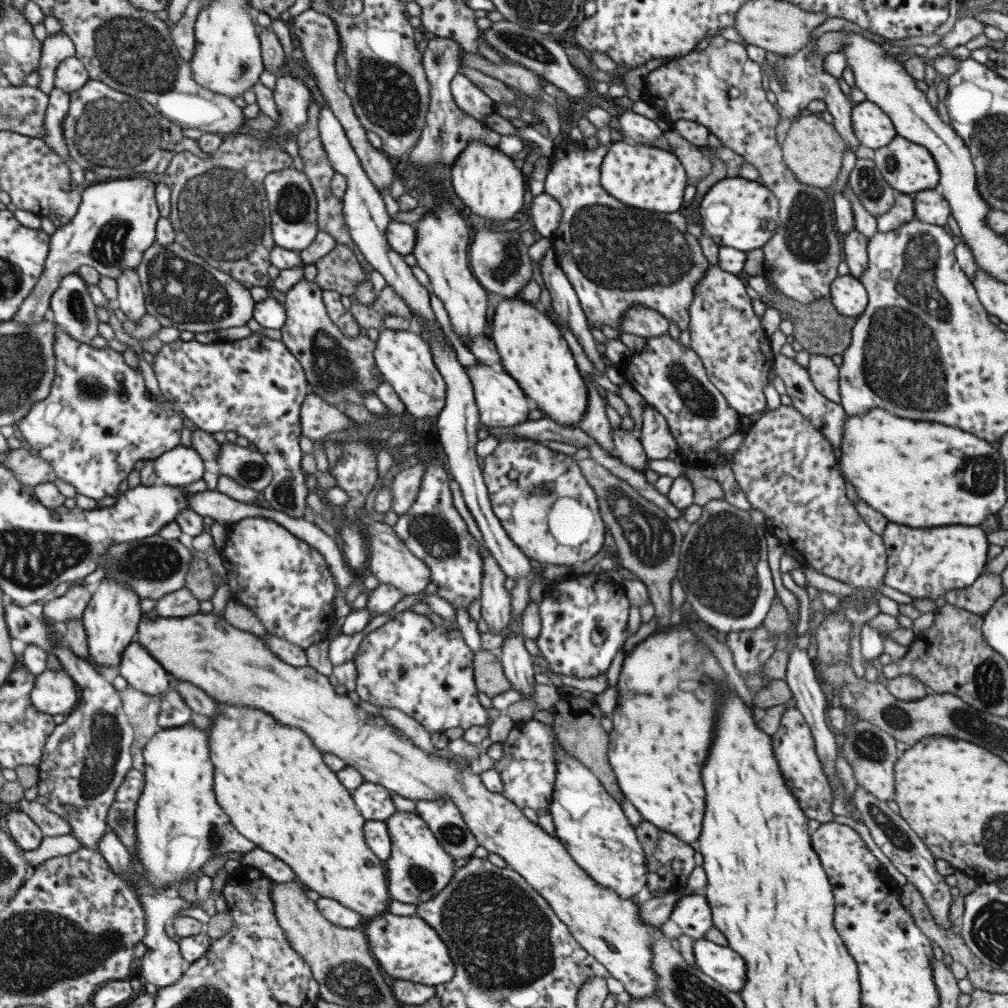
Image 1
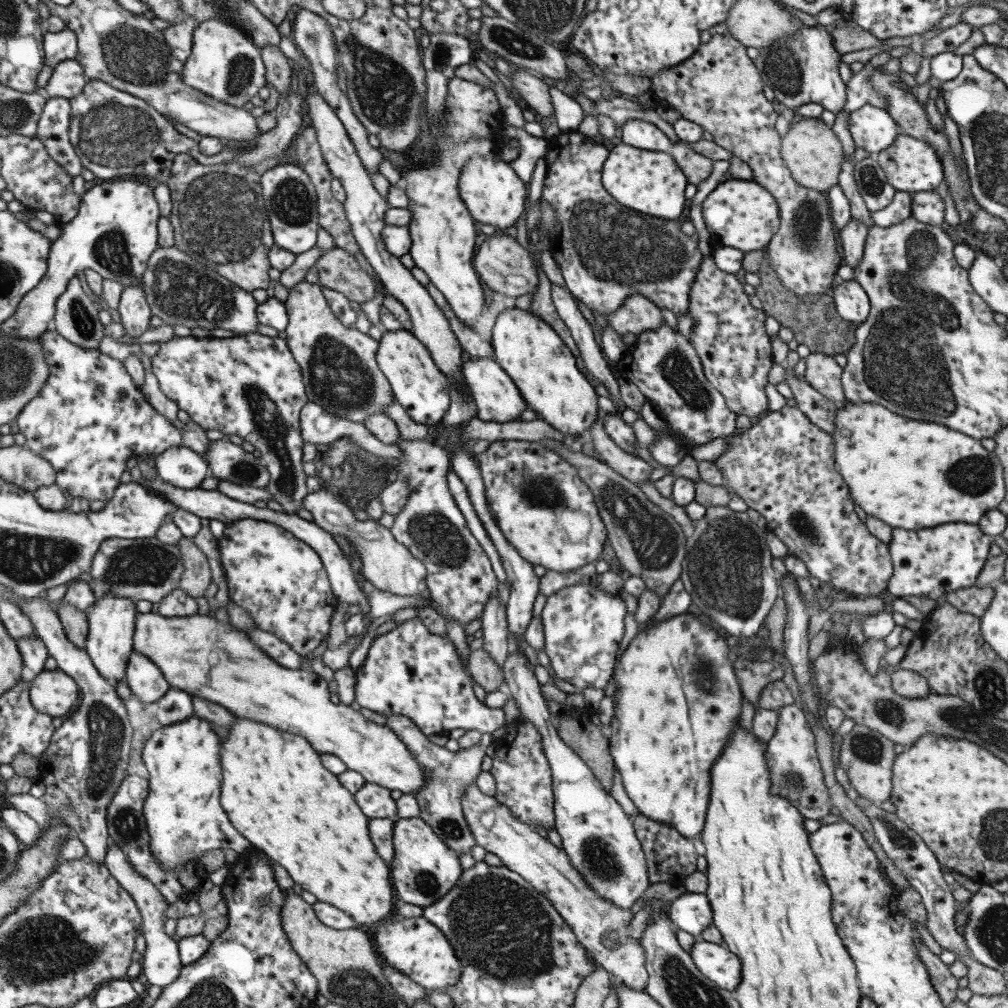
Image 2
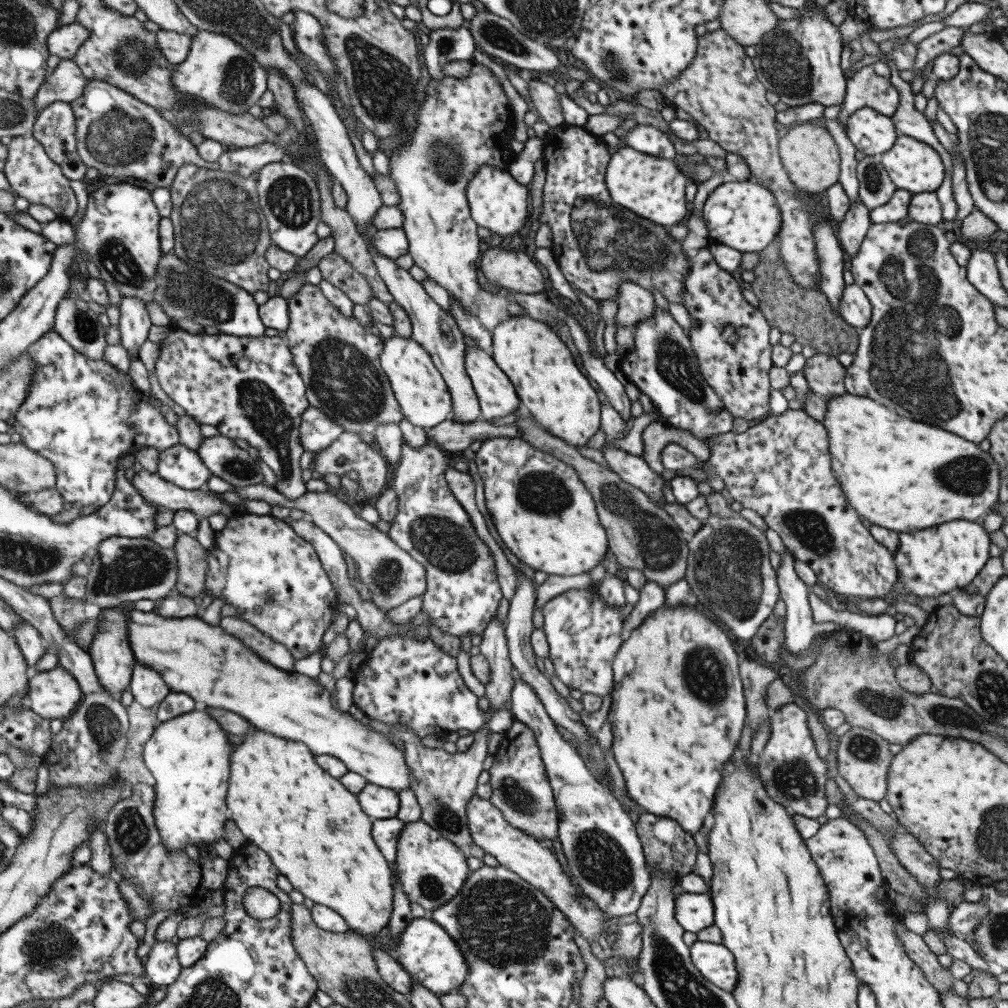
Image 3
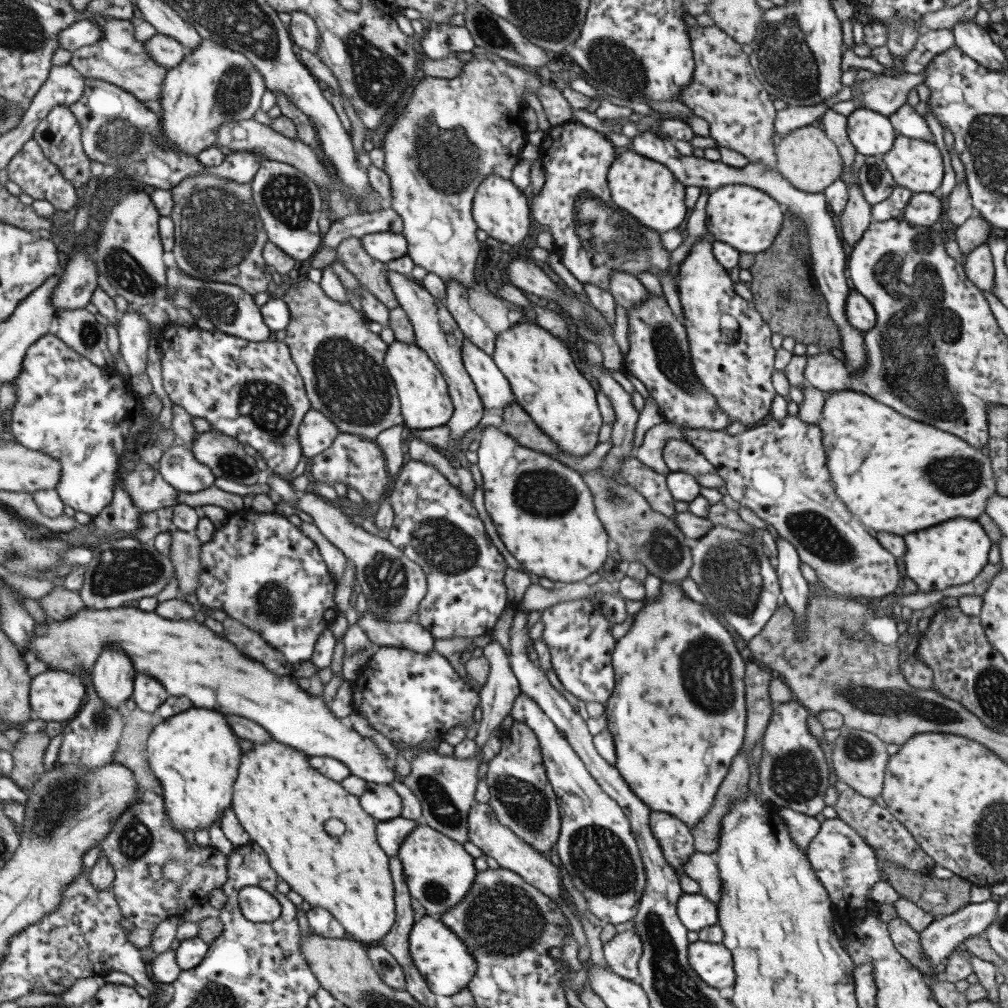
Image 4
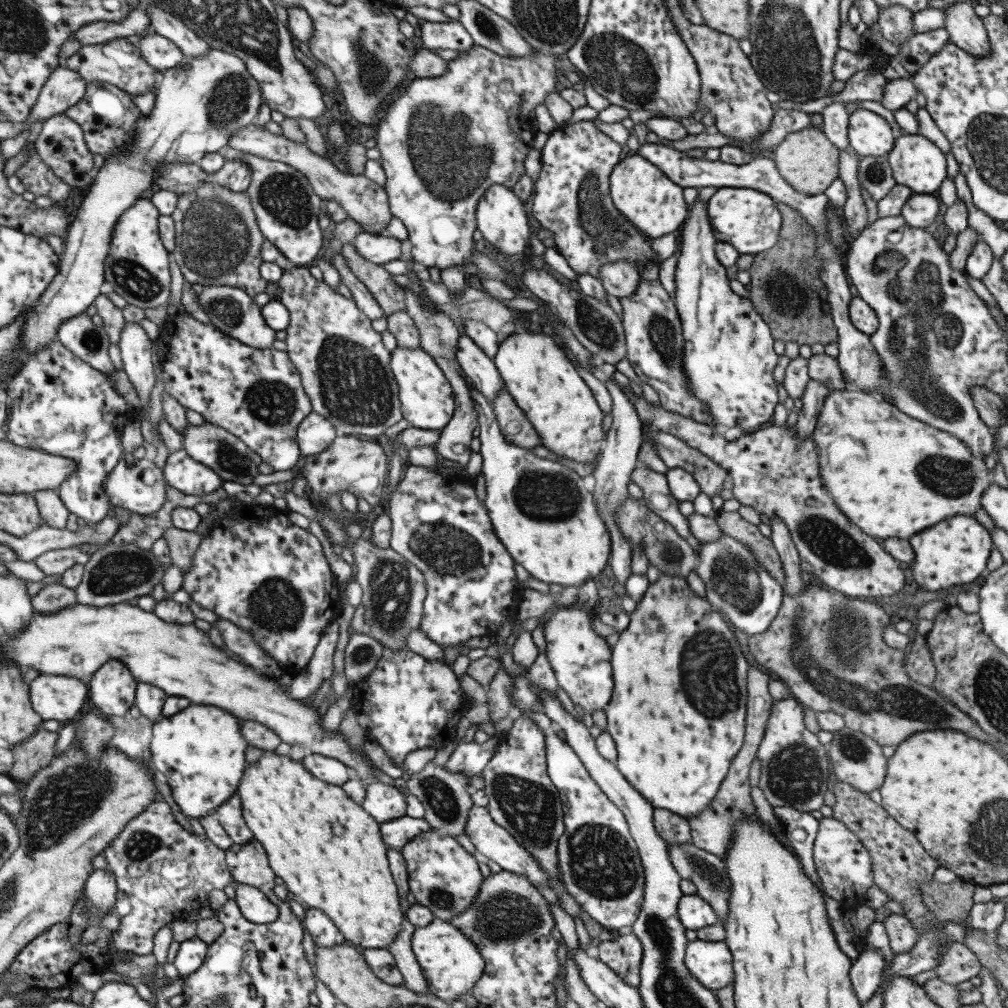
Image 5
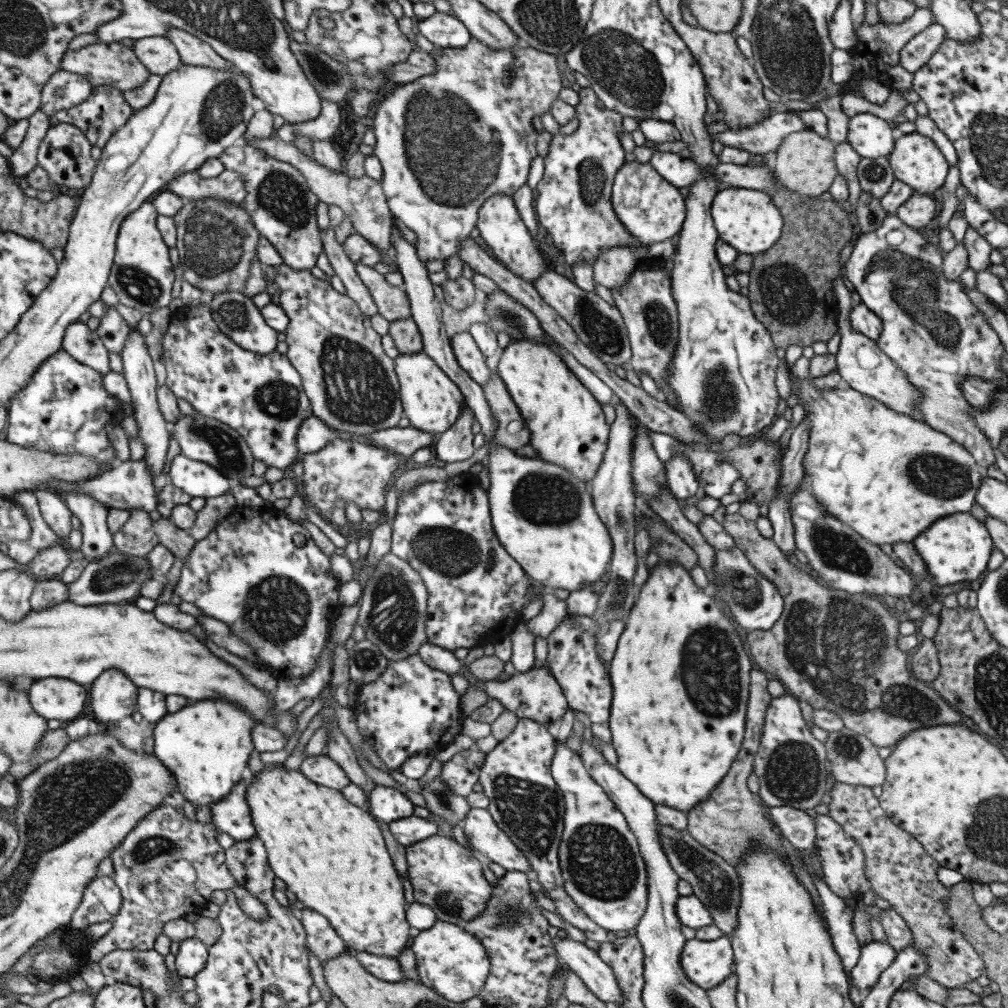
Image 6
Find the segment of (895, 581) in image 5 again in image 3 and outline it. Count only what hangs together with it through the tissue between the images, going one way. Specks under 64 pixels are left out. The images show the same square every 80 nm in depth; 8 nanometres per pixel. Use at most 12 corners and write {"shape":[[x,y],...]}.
{"shape":[[787,409],[705,437],[723,493],[829,593],[893,555],[846,502],[825,427]]}

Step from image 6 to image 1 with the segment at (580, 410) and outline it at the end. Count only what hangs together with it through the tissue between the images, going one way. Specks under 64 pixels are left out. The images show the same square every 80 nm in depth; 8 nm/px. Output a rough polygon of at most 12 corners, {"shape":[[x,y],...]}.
{"shape":[[502,298],[490,337],[504,372],[557,424],[587,388],[548,316]]}

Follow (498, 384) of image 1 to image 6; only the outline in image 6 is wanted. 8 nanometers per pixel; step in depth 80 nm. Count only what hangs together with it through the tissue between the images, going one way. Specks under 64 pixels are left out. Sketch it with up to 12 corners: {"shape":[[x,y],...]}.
{"shape":[[468,332],[451,336],[458,365],[479,386],[489,380],[485,356]]}

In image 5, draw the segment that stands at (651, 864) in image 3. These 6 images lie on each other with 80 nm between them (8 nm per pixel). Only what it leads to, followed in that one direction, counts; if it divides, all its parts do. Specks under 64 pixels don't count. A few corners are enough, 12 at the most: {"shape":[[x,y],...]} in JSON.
{"shape":[[663,808],[652,811],[657,834],[669,845],[690,842],[685,818]]}

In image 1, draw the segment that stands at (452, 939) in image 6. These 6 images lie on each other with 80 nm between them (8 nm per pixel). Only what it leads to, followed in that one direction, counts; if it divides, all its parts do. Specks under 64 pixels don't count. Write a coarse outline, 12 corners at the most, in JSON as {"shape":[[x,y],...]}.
{"shape":[[417,915],[365,922],[388,980],[449,982],[447,946]]}

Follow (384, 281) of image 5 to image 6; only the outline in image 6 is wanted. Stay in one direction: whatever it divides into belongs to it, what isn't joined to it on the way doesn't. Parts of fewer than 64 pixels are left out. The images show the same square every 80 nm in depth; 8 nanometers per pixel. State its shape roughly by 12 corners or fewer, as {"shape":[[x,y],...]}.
{"shape":[[359,263],[353,266],[378,315],[389,323],[410,317],[404,290]]}

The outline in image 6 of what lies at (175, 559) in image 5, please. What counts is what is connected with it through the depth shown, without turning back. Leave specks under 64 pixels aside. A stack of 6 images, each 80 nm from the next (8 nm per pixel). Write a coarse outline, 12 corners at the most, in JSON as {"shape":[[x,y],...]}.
{"shape":[[153,515],[159,544],[183,561],[195,543],[168,519]]}

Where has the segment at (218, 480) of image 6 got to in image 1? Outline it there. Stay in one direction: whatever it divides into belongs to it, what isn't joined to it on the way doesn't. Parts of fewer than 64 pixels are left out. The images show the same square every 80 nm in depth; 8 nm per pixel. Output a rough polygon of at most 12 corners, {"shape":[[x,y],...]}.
{"shape":[[179,445],[151,460],[158,483],[188,486],[204,464]]}

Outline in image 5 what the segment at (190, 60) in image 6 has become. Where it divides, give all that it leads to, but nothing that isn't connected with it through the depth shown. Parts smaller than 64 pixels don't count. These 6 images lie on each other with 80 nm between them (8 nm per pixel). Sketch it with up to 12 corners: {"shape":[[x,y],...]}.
{"shape":[[148,4],[151,30],[183,57],[205,57],[210,46],[179,19]]}

